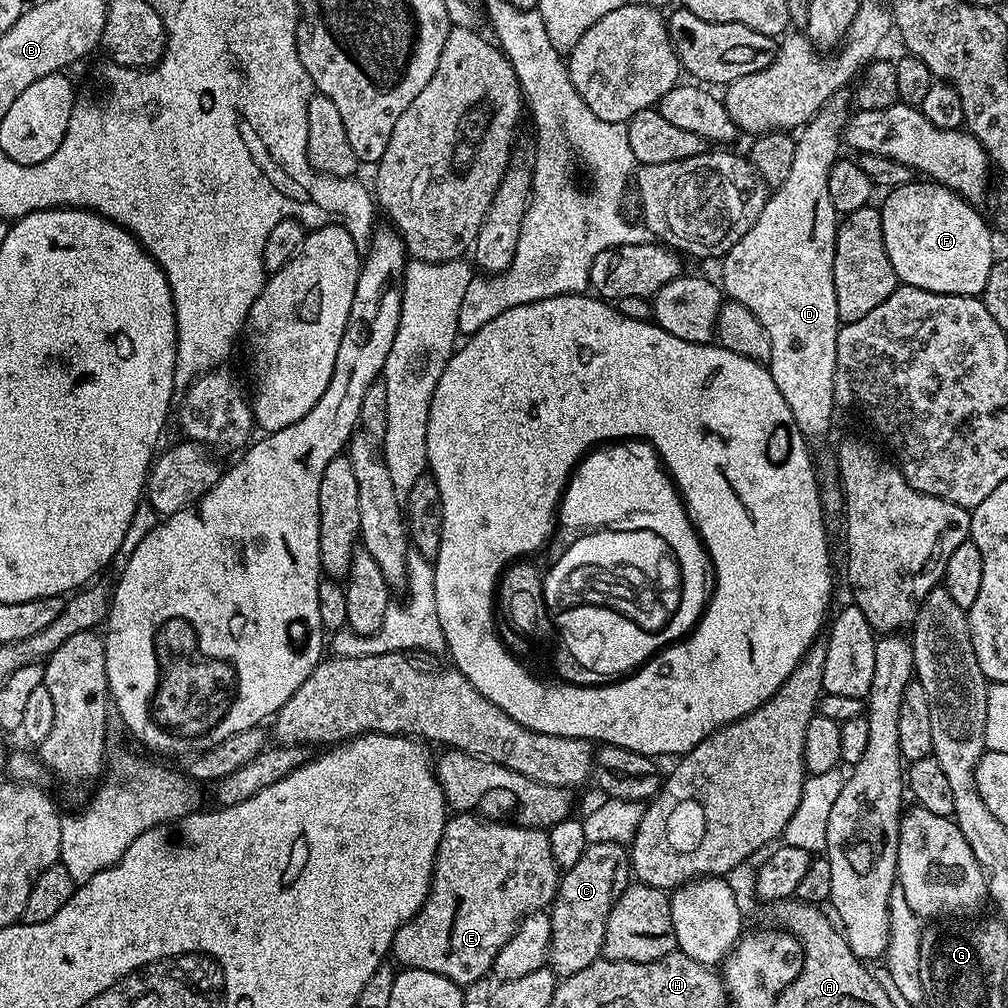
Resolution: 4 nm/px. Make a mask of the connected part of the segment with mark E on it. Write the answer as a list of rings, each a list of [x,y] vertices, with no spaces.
[[[470,812],[449,815],[442,830],[442,842],[438,842],[432,885],[426,902],[418,914],[414,914],[414,918],[410,918],[398,934],[394,934],[390,956],[400,963],[401,969],[430,970],[430,974],[442,974],[442,978],[450,978],[450,982],[461,986],[485,979],[491,973],[502,946],[512,940],[521,919],[545,911],[556,899],[562,872],[556,867],[554,854],[550,854],[547,831],[517,827],[515,852],[508,848],[507,830],[495,828],[492,824],[495,823],[485,822],[479,815]]]

